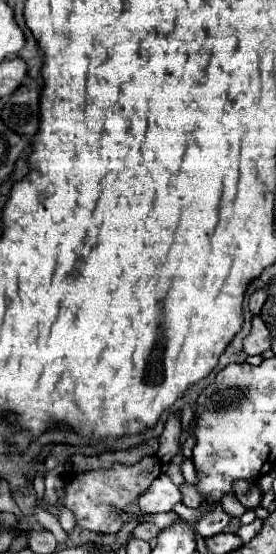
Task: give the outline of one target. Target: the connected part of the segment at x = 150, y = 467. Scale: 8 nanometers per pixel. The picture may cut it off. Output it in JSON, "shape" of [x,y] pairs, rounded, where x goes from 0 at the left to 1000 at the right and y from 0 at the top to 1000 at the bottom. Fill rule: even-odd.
{"shape":[[[529,821],[486,839],[442,839],[420,836],[406,847],[348,847],[348,850],[304,850],[275,854],[232,879],[225,908],[275,930],[275,944],[297,955],[326,958],[384,958],[384,962],[428,962],[442,955],[442,940],[406,926],[406,915],[435,915],[464,926],[507,926],[486,915],[493,897],[543,879],[543,872],[587,854],[580,829],[565,821]]]}

